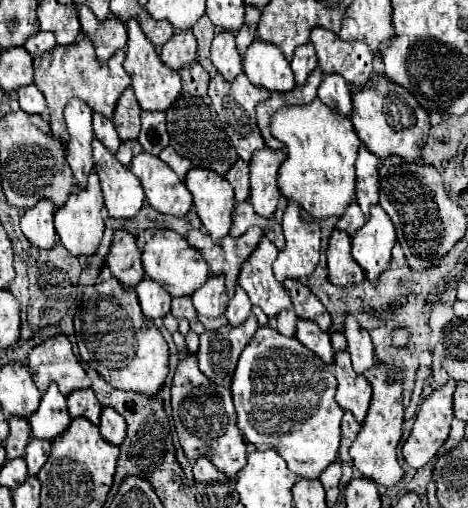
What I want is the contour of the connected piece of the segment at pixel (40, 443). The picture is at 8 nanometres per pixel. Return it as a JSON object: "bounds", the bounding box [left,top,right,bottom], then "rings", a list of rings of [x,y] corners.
{"bounds":[25,440,51,476],"rings":[[[33,440],[29,442],[29,448],[25,450],[25,462],[27,462],[27,474],[29,476],[35,476],[41,466],[47,462],[51,454],[51,444],[45,444],[45,440]]]}

